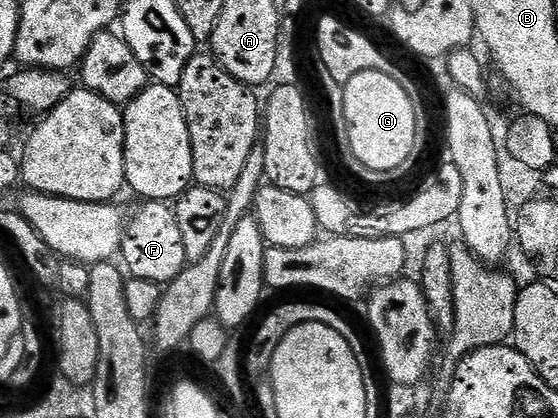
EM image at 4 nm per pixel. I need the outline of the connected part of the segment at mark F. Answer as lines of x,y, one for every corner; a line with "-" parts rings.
145,200
140,203
142,206
133,214
133,219
128,219
123,230
121,240
120,257
125,257
125,262
129,265
128,273
134,279
154,282
158,284
168,284
176,280
187,267
187,248
183,246
183,231
179,228
177,211
168,201
165,200

